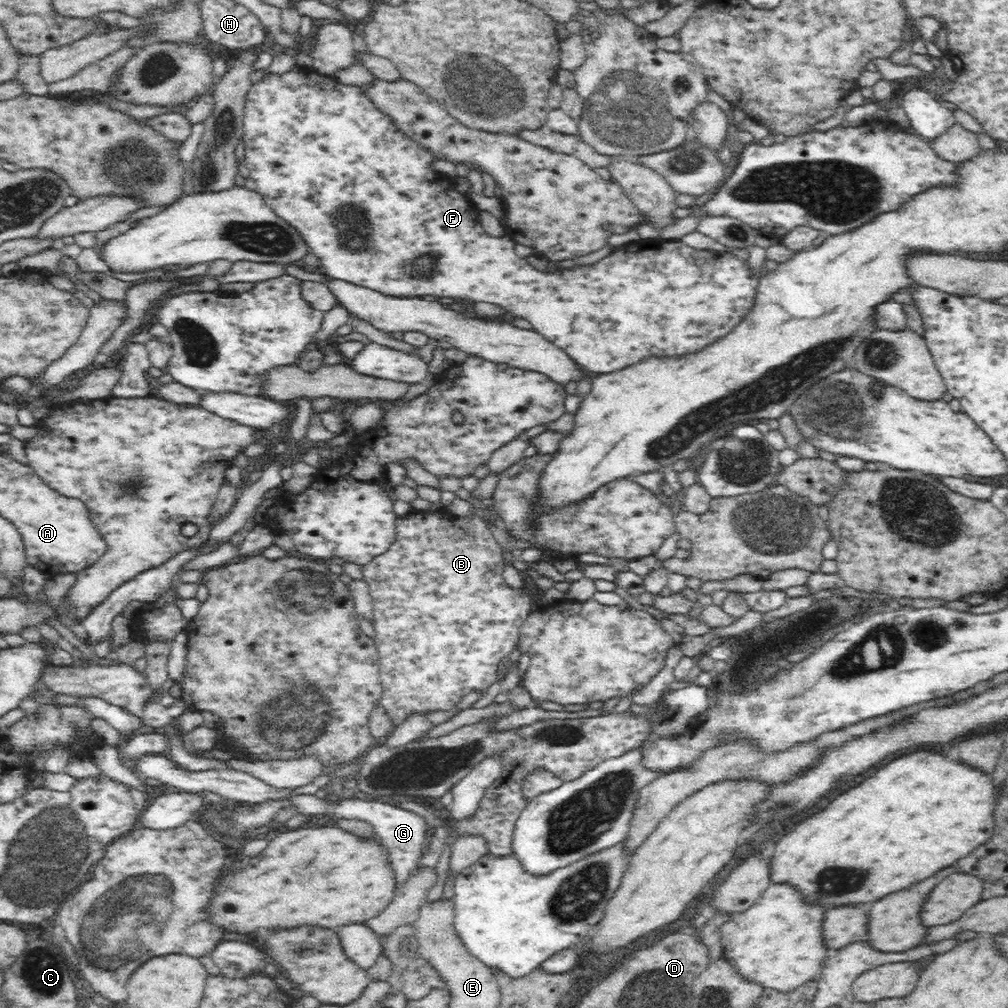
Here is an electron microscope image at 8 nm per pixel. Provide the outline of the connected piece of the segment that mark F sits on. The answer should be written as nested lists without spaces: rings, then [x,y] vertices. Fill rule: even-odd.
[[[294,68],[284,74],[267,73],[261,81],[247,84],[246,108],[244,108],[243,136],[245,144],[245,165],[250,171],[250,179],[256,183],[256,190],[265,198],[266,204],[294,228],[308,242],[309,249],[321,261],[320,271],[328,277],[346,281],[356,286],[377,290],[382,294],[398,298],[437,296],[450,301],[460,300],[471,303],[490,303],[502,307],[518,319],[522,318],[532,324],[532,329],[540,333],[550,344],[556,345],[582,369],[602,373],[616,373],[632,364],[642,362],[652,356],[684,356],[690,352],[698,352],[712,342],[730,334],[742,318],[754,308],[758,276],[754,276],[748,268],[746,260],[725,252],[697,250],[681,241],[652,240],[631,243],[614,250],[598,262],[578,265],[573,269],[542,272],[530,265],[525,257],[515,253],[515,242],[510,236],[494,237],[488,235],[479,221],[479,211],[468,200],[465,194],[455,190],[455,181],[449,176],[437,173],[431,169],[436,157],[430,151],[422,149],[416,142],[410,141],[404,133],[398,132],[390,122],[390,117],[376,110],[368,98],[361,94],[360,87],[339,83],[333,77],[322,76],[312,69]]]

